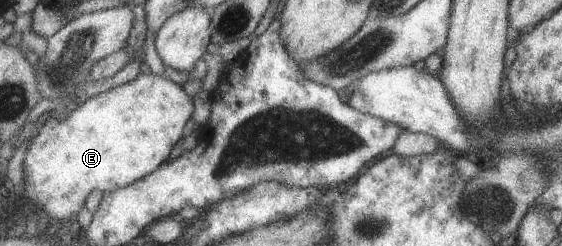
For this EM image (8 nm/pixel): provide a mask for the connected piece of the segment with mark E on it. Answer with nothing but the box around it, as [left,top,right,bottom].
[17,74,197,222]

